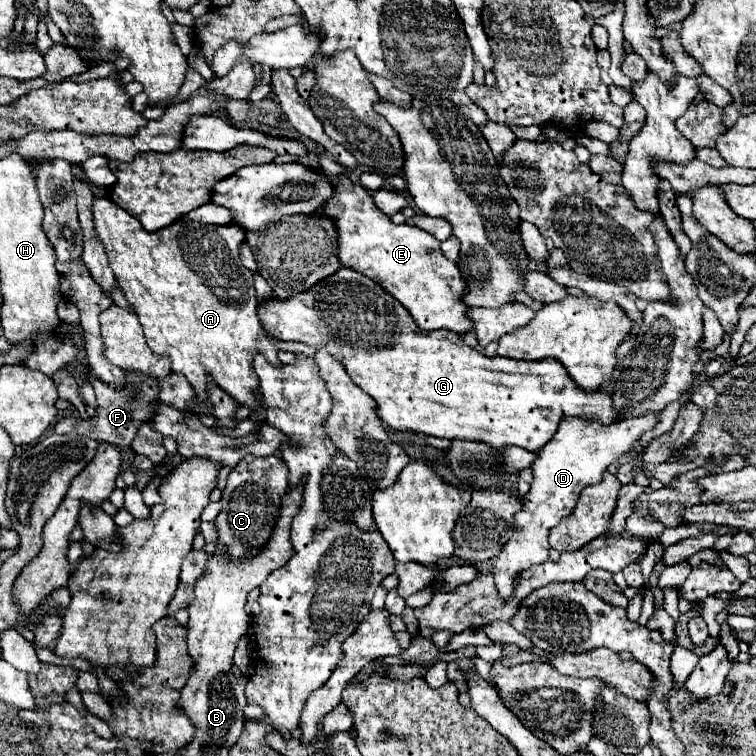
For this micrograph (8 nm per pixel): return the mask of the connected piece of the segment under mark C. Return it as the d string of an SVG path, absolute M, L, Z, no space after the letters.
M244 456L236 468L228 474L226 490L222 494L222 510L216 518L218 526L218 552L228 550L232 558L240 558L248 550L260 550L276 524L276 518L280 514L280 502L282 494L288 490L288 466L276 458L256 458L256 456Z

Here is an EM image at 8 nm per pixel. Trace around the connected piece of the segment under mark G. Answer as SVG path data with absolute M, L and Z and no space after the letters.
M340 268L336 274L332 274L330 278L326 278L324 282L316 284L312 290L308 292L300 292L288 300L266 300L260 304L258 308L258 314L260 314L260 320L262 320L262 328L272 334L274 338L278 340L294 340L294 342L304 342L312 348L328 348L328 352L340 360L346 368L346 372L350 374L350 378L366 392L370 394L376 404L378 404L378 416L384 424L388 424L390 428L394 430L410 430L410 432L420 432L420 434L426 434L426 436L436 436L436 438L448 438L448 440L474 440L474 442L484 442L488 444L490 448L494 450L502 450L506 446L520 446L528 452L540 452L544 448L544 444L556 434L558 430L558 424L568 418L568 416L580 416L580 418L588 418L588 420L598 420L598 422L618 422L620 420L620 410L614 408L612 404L612 396L608 390L604 388L598 388L598 390L584 390L580 388L572 378L570 374L566 372L566 368L556 360L556 358L544 358L544 360L536 360L536 362L526 362L526 360L512 360L512 358L502 358L502 356L496 356L496 358L488 358L484 354L480 354L478 350L470 348L464 344L462 336L456 334L456 332L450 332L450 330L432 330L432 332L424 332L420 330L412 316L408 314L408 310L396 300L392 298L386 290L382 290L382 286L378 282L374 282L372 278L352 270L352 268Z

